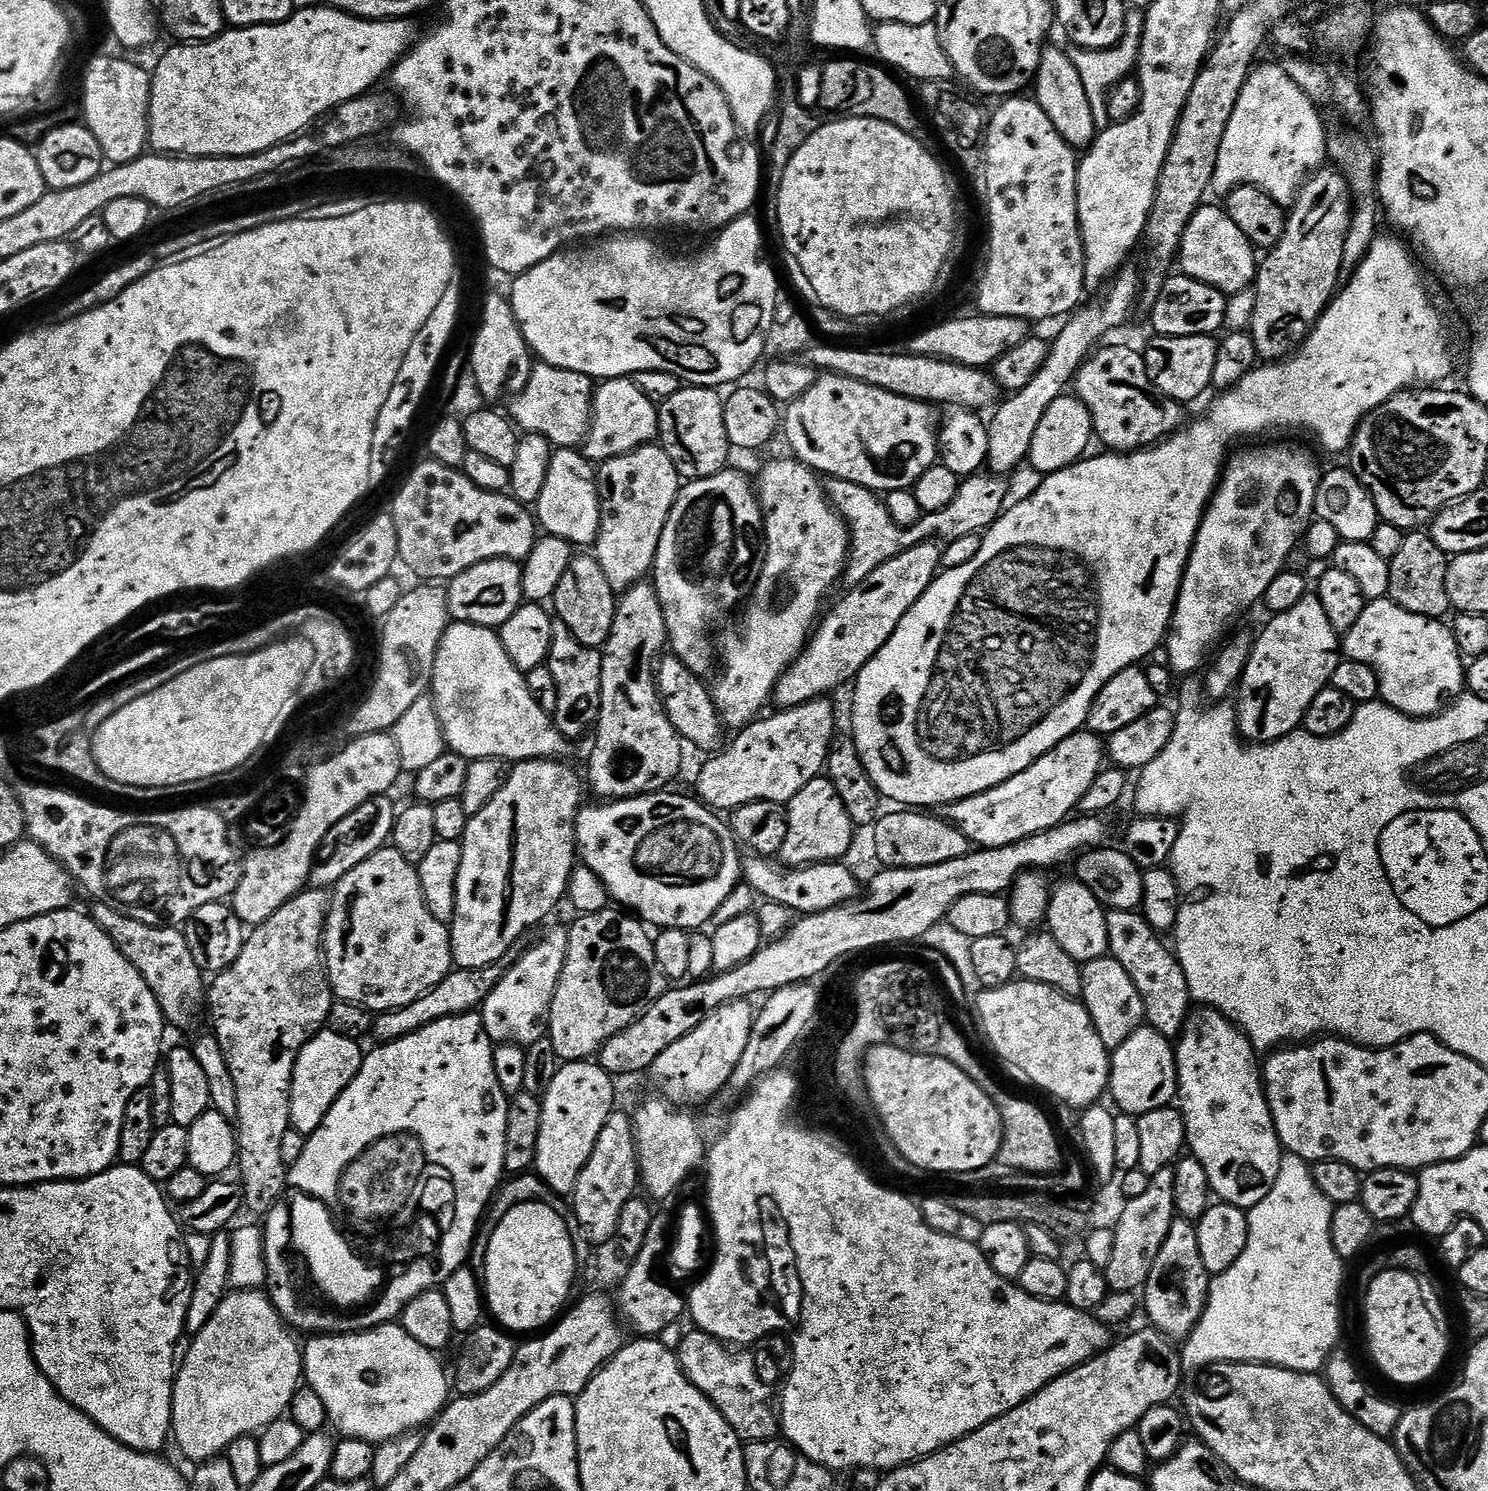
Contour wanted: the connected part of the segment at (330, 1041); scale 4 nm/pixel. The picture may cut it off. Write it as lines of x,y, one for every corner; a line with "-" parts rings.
329,1030
317,1032
311,1040
307,1040
302,1046
302,1050
296,1059
294,1074
292,1075
290,1118
292,1119
291,1127
297,1128
305,1138
311,1136
314,1130
318,1130
318,1126
322,1126
326,1114
330,1114
330,1106
334,1106
334,1102
338,1102
342,1090
346,1090
346,1086
350,1086
350,1082
360,1073
360,1067
366,1055
365,1049
360,1049
360,1046
351,1037
343,1036

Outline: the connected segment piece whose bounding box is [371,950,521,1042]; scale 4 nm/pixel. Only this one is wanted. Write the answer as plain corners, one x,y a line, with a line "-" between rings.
513,950
507,952
499,964
491,964
489,968
456,968
449,972
444,981
430,989
422,998
410,1002
410,1006
402,1006
393,1012
379,1013
375,1017
371,1035
377,1036
377,1041
380,1042
397,1040
403,1036
409,1036
411,1032
416,1032
435,1020
479,1009
485,998
494,990
494,986
498,986
500,979
506,975
509,968
518,963
520,957
521,953

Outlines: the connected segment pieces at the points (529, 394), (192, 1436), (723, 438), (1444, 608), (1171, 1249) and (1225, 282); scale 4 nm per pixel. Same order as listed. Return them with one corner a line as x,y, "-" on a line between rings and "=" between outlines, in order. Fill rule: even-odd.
543,362
533,363
526,386
511,397
510,419
521,433
538,434
552,443
553,449
583,445
592,421
593,377
574,370
562,370
=
230,1294
224,1296
222,1306
218,1306
218,1310
214,1310
214,1314
210,1318
210,1322
206,1322
206,1326
202,1326
202,1330
191,1341
192,1345
188,1348
188,1353
183,1353
182,1359
178,1364
176,1374
176,1385
174,1386
174,1398
172,1399
172,1435
171,1439
174,1444
180,1447
180,1452
188,1460
196,1460
195,1462
203,1462
212,1460
215,1456
227,1453
230,1442
234,1442
234,1438
242,1438
259,1434
268,1428
278,1419
281,1419
289,1411
291,1400
302,1387
302,1377
304,1374
304,1354
302,1351
301,1341
296,1341
293,1329
285,1324
284,1319
280,1317
279,1310
272,1304
271,1295
268,1294
=
682,386
674,398
659,405
660,434
658,443
670,454
670,462
678,470
681,481
701,480
729,467
730,445
726,434
725,397
714,388
=
1412,530
1400,544
1396,553
1391,553
1390,586
1387,599
1392,600
1402,610
1410,614
1425,616
1431,620
1443,621
1444,615
1450,612
1452,604
1446,592
1446,576
1450,557
1447,552
1438,550
1431,535
1424,530
=
1176,1218
1142,1287
1142,1312
1148,1315
1147,1323
1173,1342
1187,1340
1204,1313
1209,1283
1210,1273
1198,1251
1195,1223
=
1201,206
1188,226
1181,240
1178,255
1179,271
1198,282
1206,282
1224,293
1225,297
1238,294
1253,287
1258,271
1258,252
1252,243
1234,226
1223,207
1208,208

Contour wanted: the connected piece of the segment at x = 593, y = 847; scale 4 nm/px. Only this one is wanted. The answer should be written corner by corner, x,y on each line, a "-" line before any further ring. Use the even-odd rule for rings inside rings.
672,791
648,792
645,796
592,802
596,804
581,807
576,816
576,850
583,867
598,874
609,897
615,903
617,900
621,909
639,917
645,925
656,930
700,930
711,925
714,910
718,910
730,890
741,883
742,852
731,827
725,821
723,824
720,821
723,819
713,809
691,795
679,796

